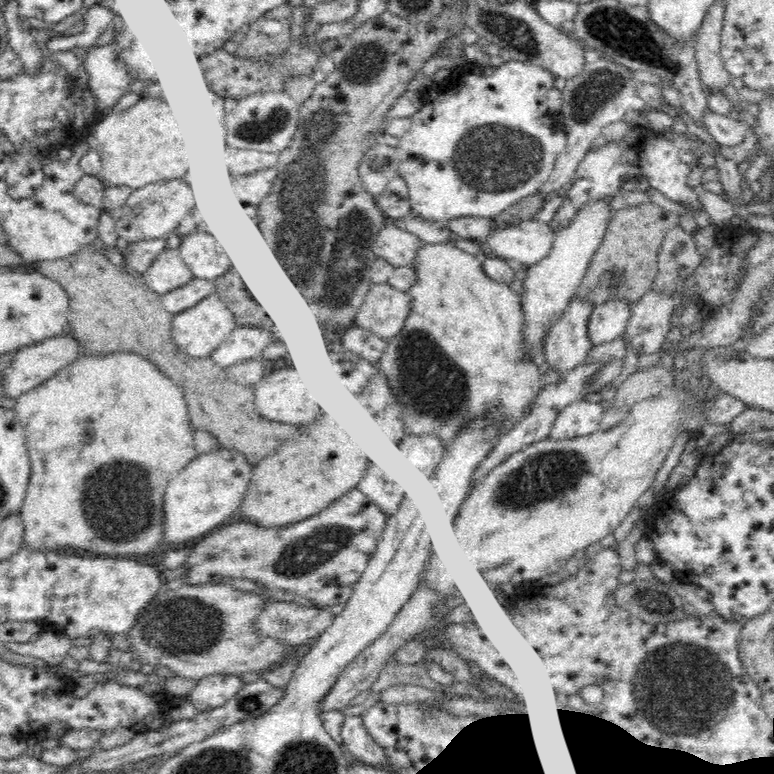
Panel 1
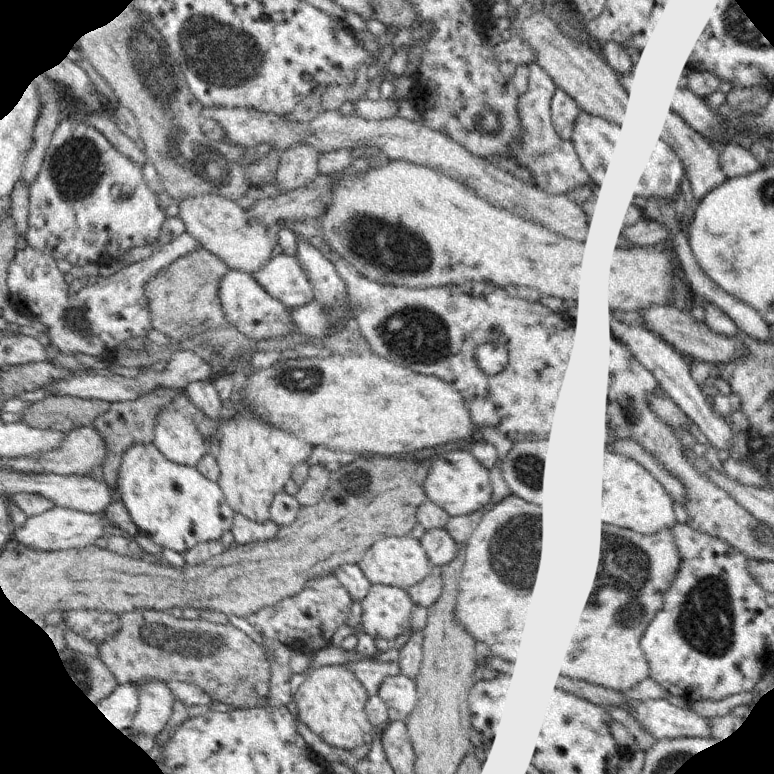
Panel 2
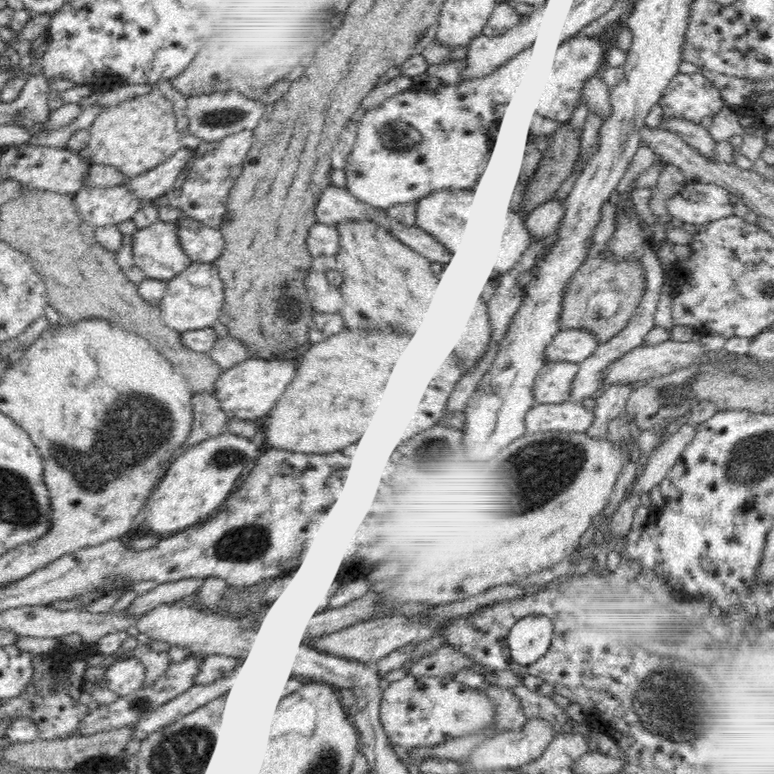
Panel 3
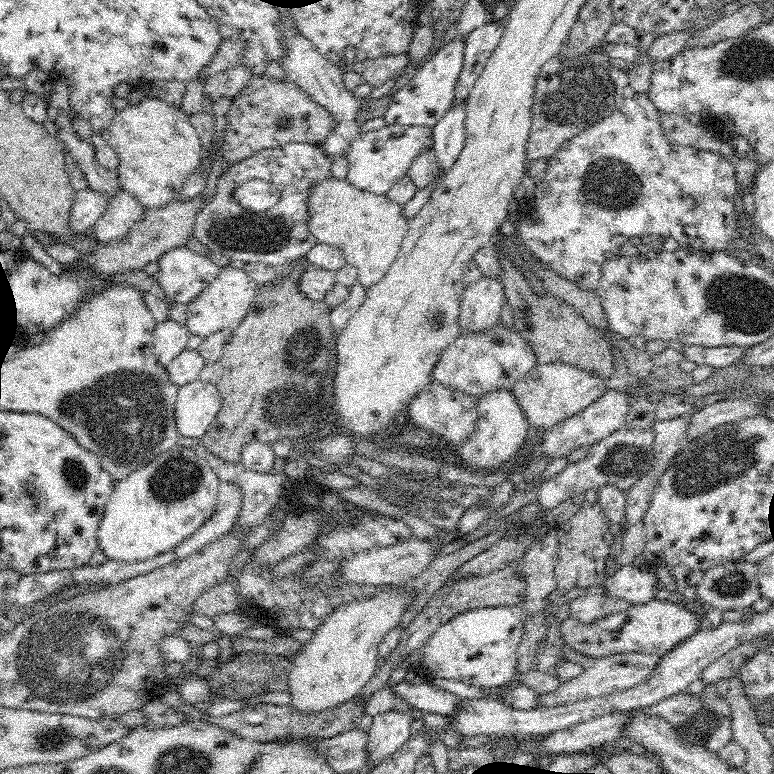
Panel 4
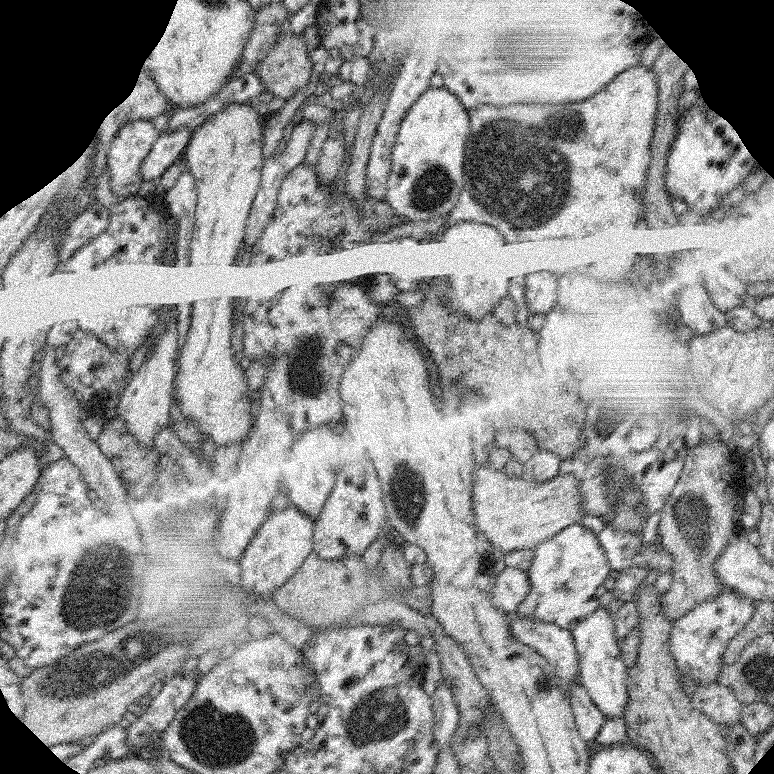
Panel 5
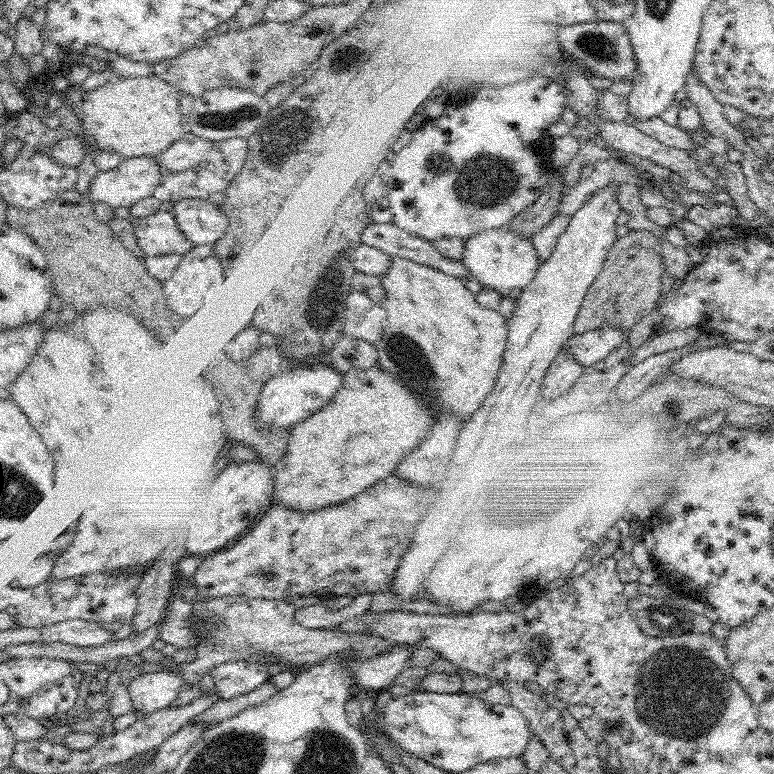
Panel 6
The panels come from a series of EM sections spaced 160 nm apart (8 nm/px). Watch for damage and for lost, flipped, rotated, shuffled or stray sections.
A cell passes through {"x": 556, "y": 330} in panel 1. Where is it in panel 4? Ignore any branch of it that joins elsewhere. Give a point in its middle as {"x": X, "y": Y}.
{"x": 503, "y": 427}

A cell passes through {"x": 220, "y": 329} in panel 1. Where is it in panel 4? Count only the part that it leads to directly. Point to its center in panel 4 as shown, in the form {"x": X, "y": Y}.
{"x": 225, "y": 304}

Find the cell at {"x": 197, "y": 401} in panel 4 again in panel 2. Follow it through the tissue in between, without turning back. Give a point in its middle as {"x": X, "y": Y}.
{"x": 458, "y": 482}

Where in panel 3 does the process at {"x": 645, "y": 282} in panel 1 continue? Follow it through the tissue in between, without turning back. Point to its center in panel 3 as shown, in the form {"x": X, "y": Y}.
{"x": 600, "y": 276}

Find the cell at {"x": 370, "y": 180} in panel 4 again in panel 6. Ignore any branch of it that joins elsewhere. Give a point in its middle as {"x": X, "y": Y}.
{"x": 476, "y": 165}

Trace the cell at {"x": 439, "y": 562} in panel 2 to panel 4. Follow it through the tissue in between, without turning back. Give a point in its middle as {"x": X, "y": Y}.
{"x": 188, "y": 367}

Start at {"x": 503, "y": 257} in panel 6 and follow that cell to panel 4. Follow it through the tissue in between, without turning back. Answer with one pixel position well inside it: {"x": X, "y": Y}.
{"x": 425, "y": 171}

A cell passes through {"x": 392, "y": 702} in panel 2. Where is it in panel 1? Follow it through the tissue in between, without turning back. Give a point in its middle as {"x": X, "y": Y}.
{"x": 153, "y": 212}

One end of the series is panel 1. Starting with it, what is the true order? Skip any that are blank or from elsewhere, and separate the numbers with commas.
1, 6, 3, 2, 5, 4

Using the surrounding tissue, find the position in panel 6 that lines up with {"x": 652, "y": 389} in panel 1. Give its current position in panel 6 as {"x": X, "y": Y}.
{"x": 655, "y": 395}

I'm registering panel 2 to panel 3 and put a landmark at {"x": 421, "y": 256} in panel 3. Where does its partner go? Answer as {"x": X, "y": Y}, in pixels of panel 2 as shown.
{"x": 225, "y": 418}

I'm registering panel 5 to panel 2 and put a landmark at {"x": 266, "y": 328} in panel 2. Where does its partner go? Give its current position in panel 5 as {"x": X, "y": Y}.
{"x": 357, "y": 518}

